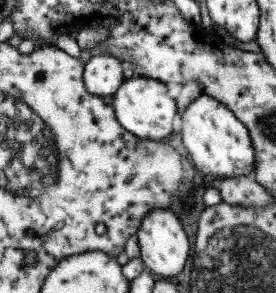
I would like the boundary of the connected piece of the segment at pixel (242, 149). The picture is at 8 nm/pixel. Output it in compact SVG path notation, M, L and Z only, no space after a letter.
M200 93L179 117L182 144L200 172L215 180L254 174L254 148L246 125L224 103L208 93Z

